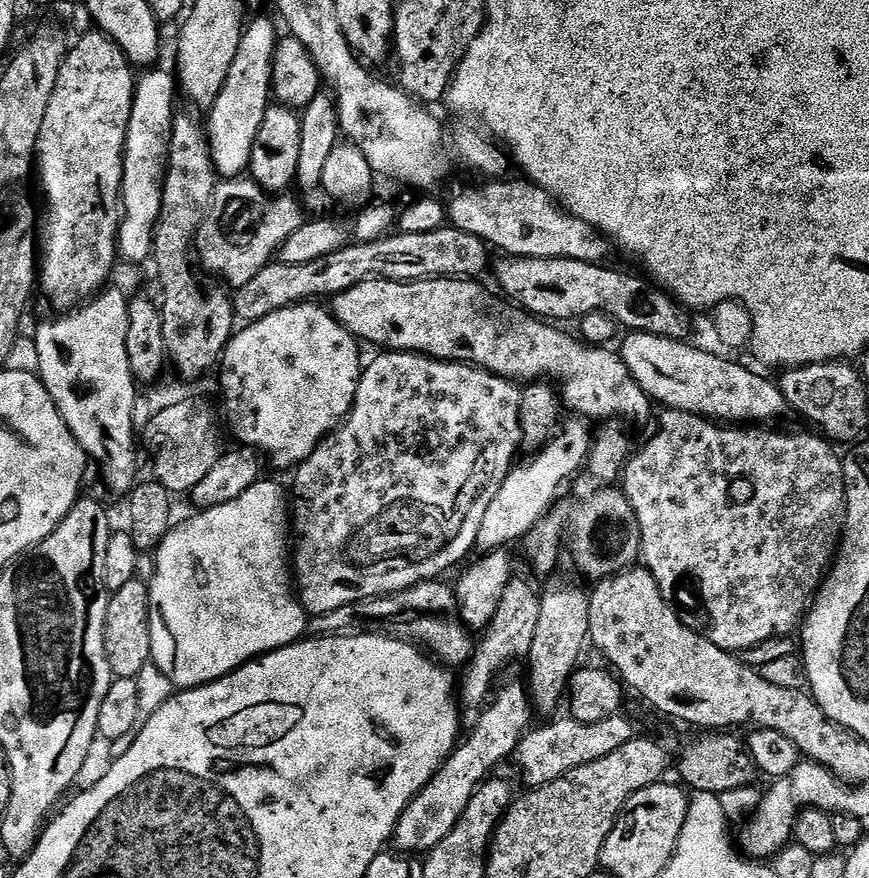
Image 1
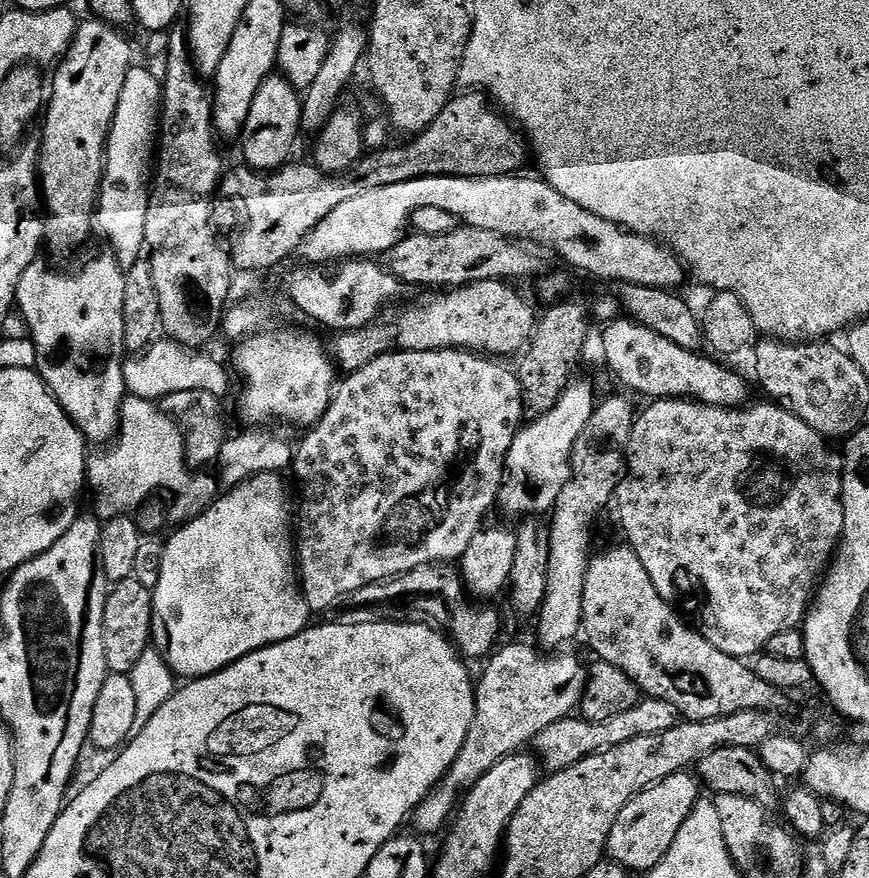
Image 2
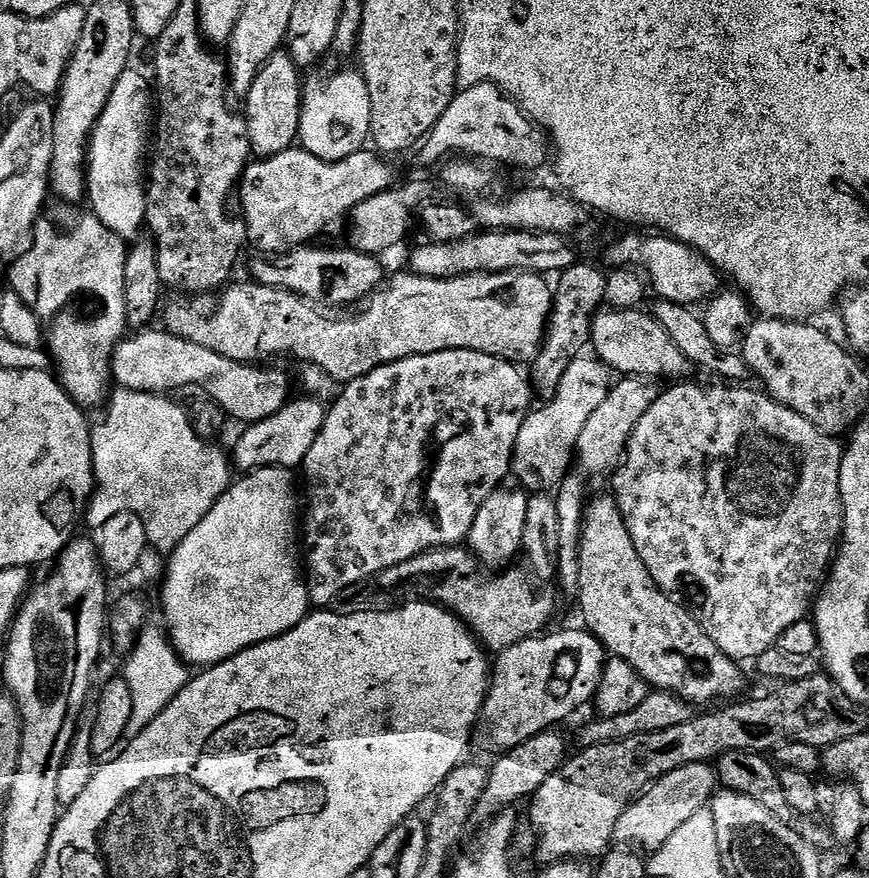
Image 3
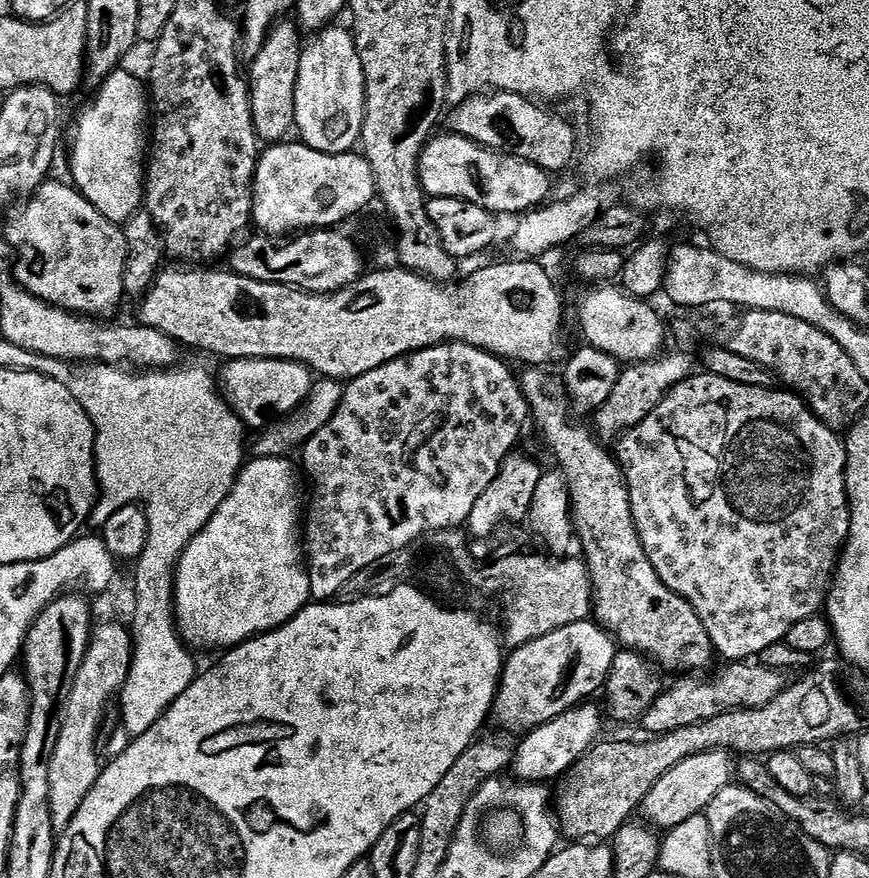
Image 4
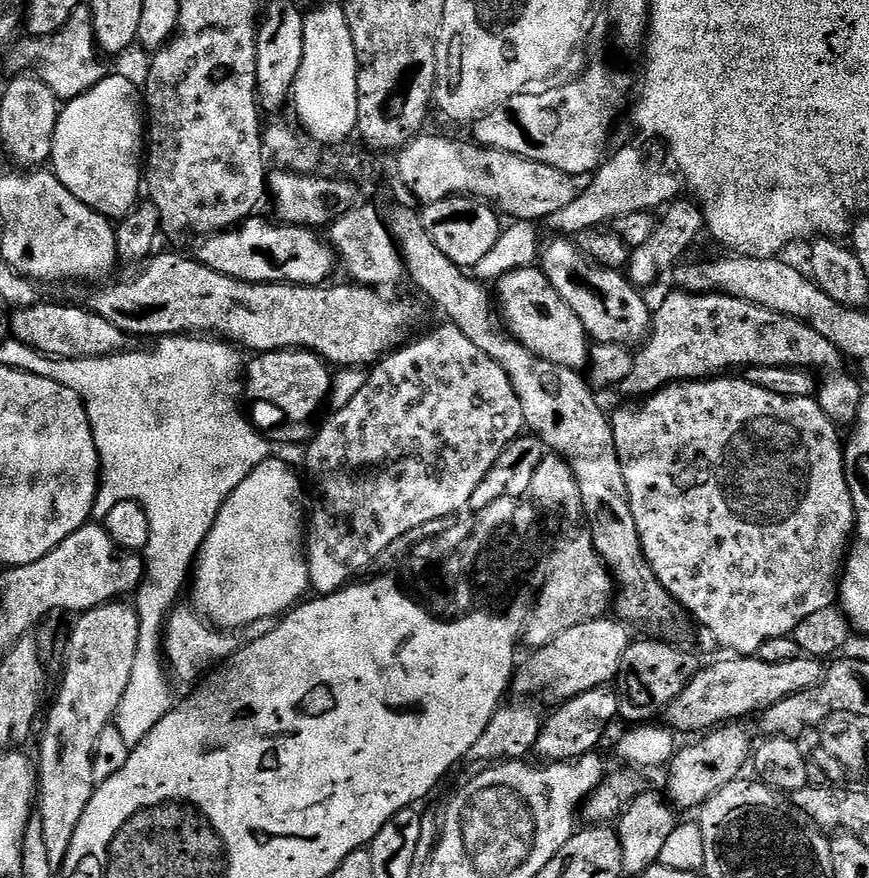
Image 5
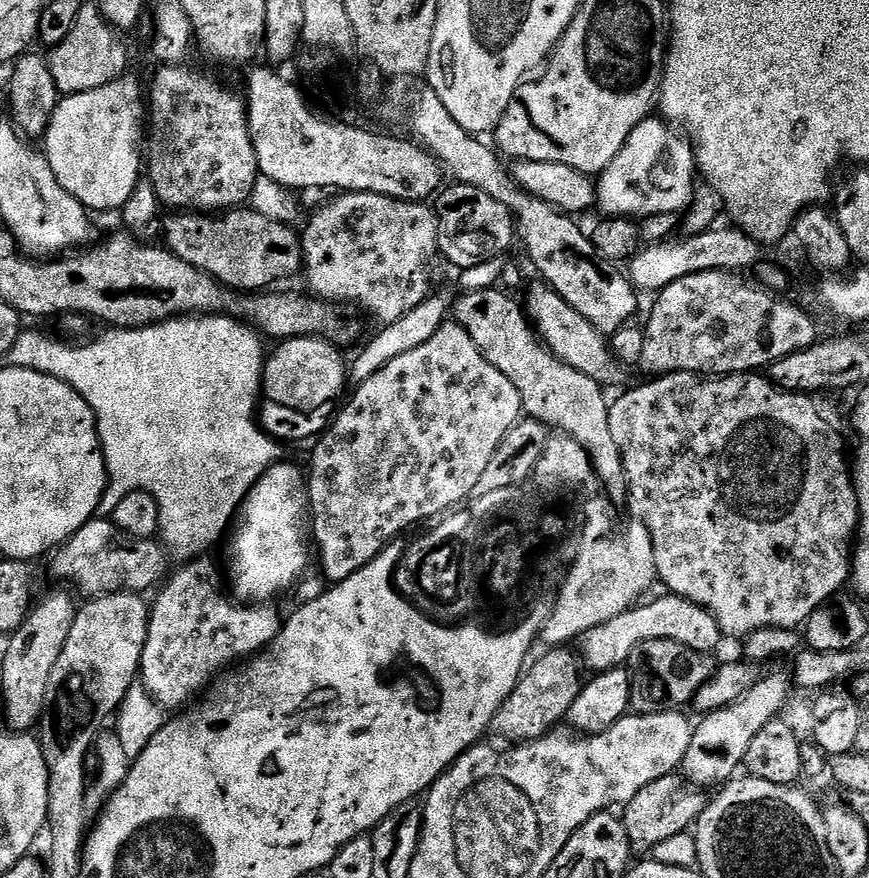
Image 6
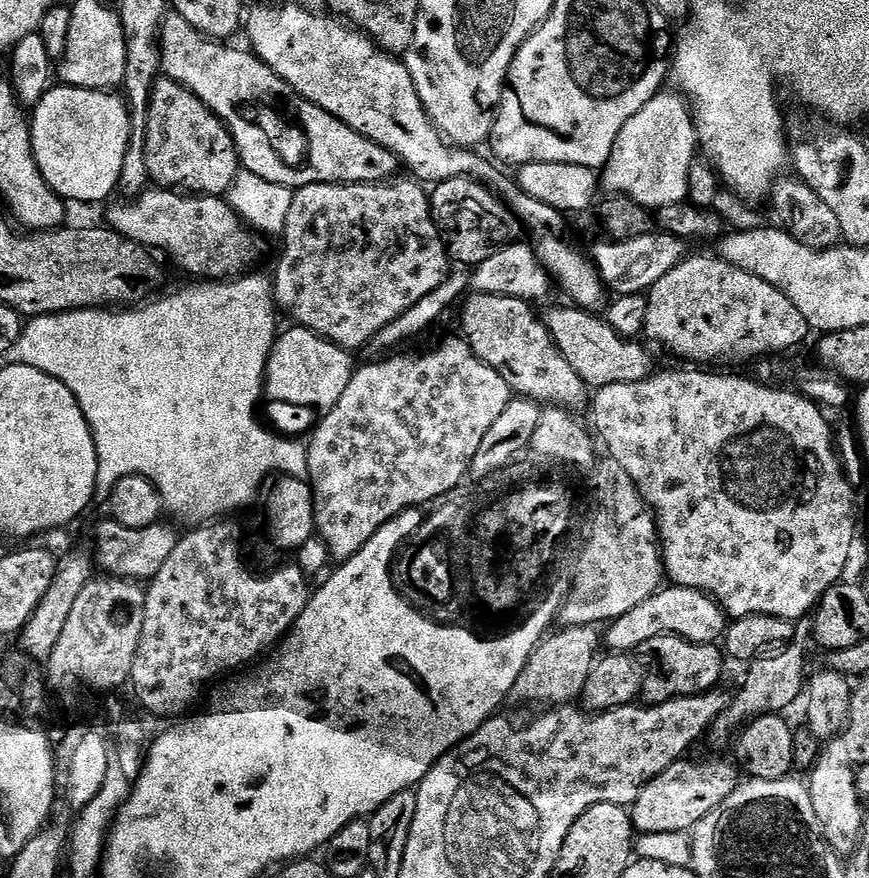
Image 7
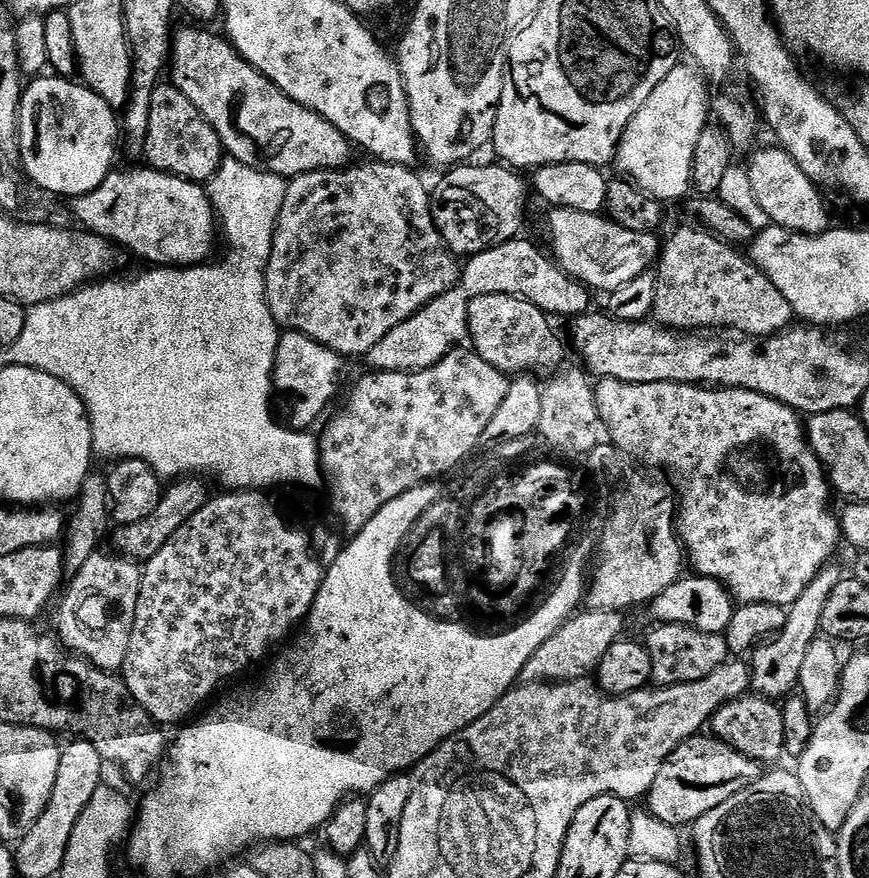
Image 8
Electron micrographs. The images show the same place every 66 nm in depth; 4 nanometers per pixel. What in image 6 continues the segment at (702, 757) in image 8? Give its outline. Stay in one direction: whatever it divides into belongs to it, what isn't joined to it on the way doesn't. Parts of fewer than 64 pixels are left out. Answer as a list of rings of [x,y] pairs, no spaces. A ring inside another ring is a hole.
[[[683,775],[663,776],[638,790],[628,804],[623,805],[622,819],[624,829],[633,853],[652,853],[666,838],[689,831],[696,819],[704,812],[706,796],[701,789],[691,785]]]

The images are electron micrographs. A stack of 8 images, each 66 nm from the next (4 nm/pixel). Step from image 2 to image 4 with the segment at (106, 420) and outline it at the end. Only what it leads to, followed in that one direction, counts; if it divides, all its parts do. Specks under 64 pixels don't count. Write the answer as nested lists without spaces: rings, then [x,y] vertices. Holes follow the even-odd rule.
[[[55,178],[49,179],[37,192],[33,192],[24,206],[13,218],[12,225],[6,228],[8,240],[18,246],[15,249],[16,283],[47,304],[64,308],[67,312],[93,318],[115,317],[112,315],[115,314],[120,299],[125,299],[126,296],[126,234],[123,227],[106,218],[71,183],[59,184]]]

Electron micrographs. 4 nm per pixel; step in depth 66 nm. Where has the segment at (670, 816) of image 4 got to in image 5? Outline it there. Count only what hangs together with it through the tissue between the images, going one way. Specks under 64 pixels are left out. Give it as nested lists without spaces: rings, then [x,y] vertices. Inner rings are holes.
[[[729,722],[707,734],[701,735],[693,744],[679,749],[667,765],[668,792],[666,796],[677,809],[699,809],[716,791],[737,779],[740,772],[749,763],[754,751],[754,740],[748,737],[745,725],[740,722]]]

